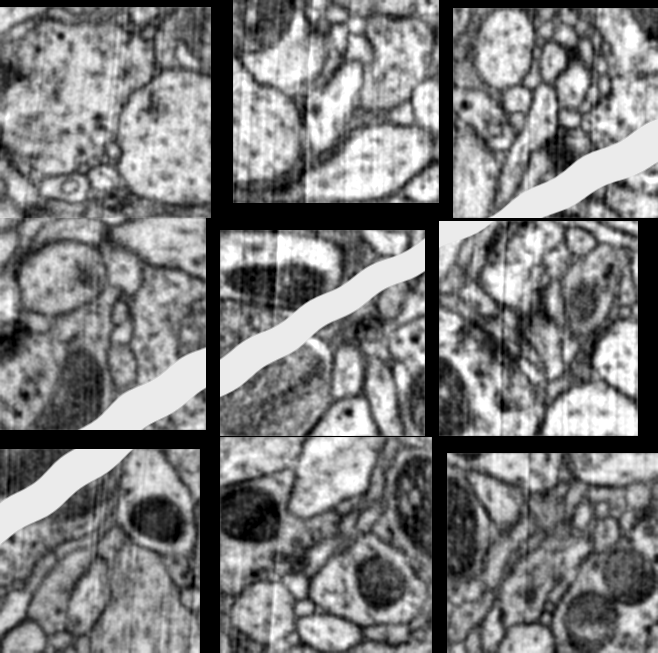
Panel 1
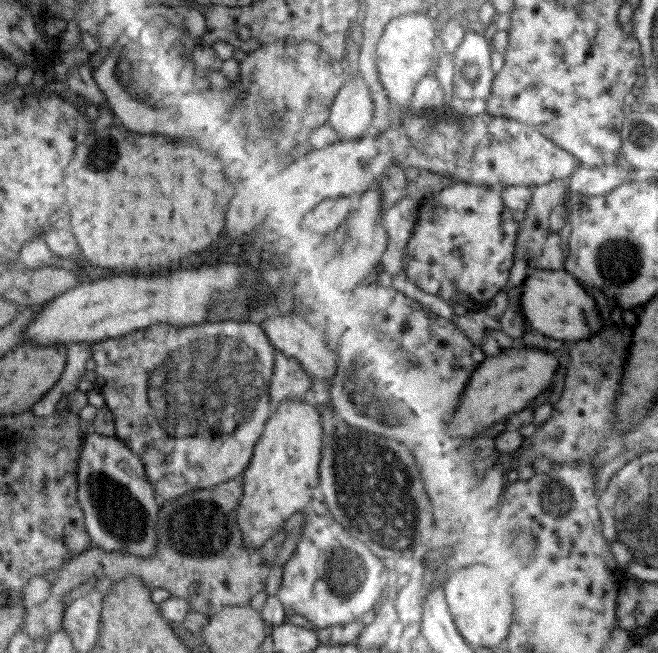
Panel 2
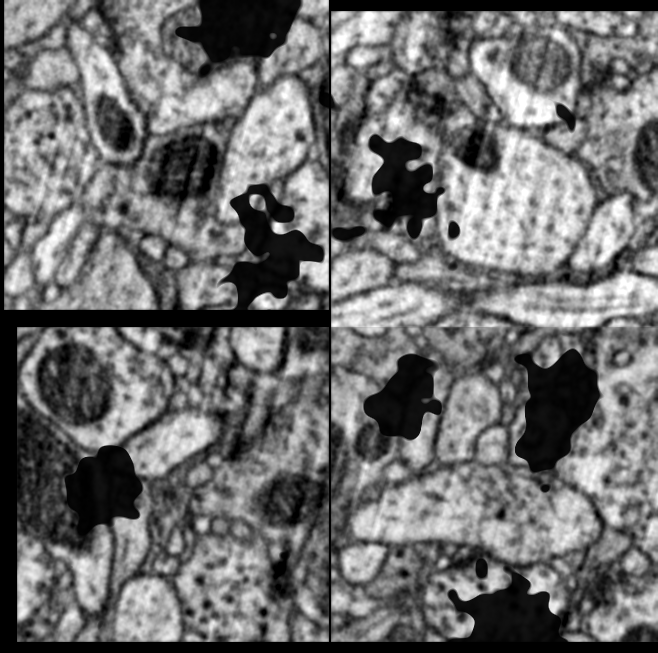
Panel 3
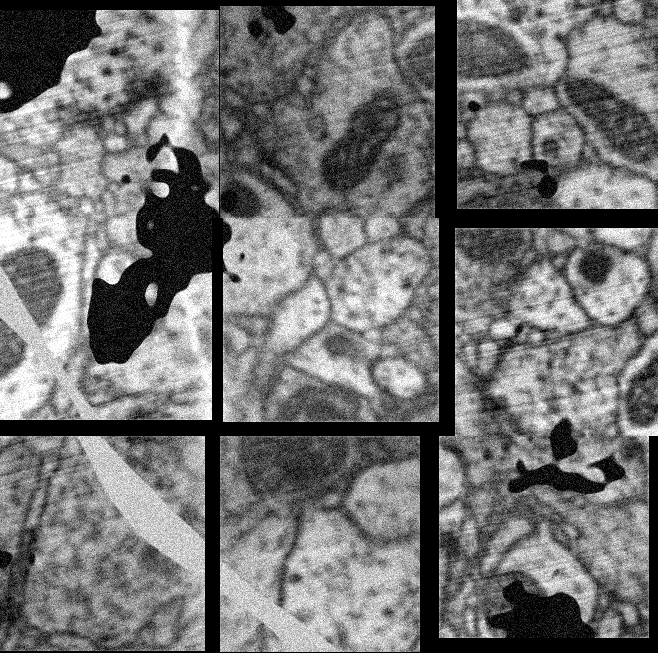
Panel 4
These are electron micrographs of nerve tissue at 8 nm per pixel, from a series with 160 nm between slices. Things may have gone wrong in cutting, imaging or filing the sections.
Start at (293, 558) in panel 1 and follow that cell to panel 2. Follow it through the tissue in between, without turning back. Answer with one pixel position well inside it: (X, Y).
(201, 556)

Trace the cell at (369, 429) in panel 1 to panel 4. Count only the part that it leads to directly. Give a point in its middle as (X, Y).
(224, 613)

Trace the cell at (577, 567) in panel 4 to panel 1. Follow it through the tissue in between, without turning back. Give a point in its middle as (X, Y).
(527, 651)

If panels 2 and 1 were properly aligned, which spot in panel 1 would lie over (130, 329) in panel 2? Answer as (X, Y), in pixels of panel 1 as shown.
(162, 267)

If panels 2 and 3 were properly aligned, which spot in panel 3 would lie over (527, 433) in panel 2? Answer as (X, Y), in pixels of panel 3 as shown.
(225, 472)

